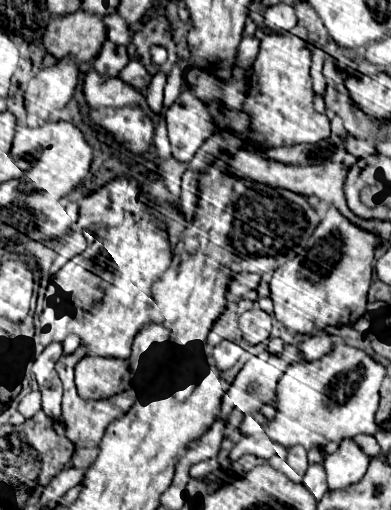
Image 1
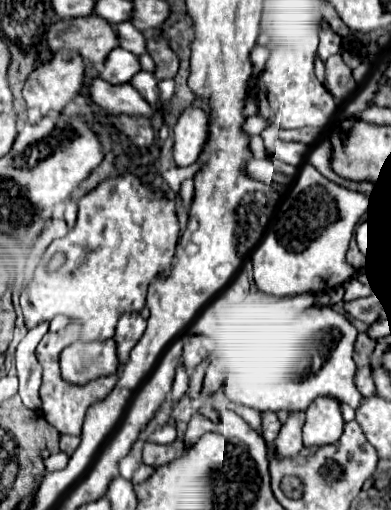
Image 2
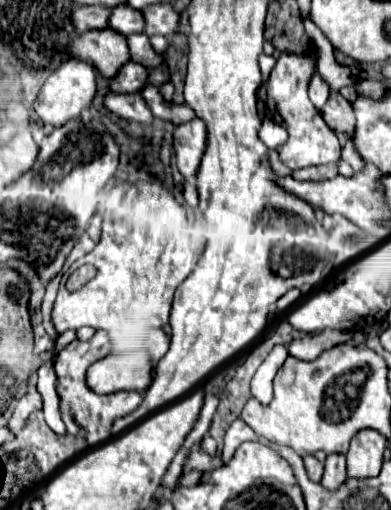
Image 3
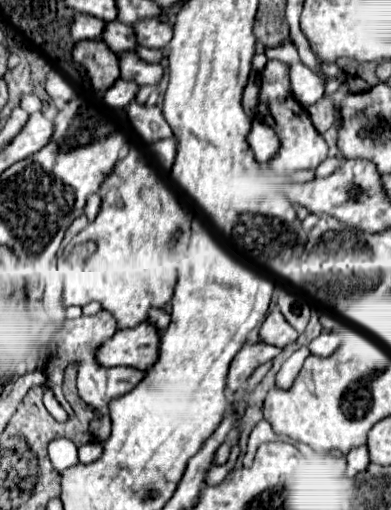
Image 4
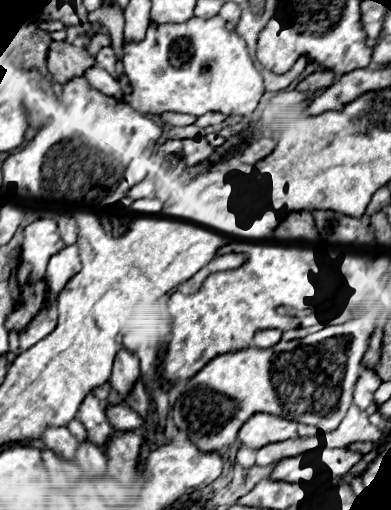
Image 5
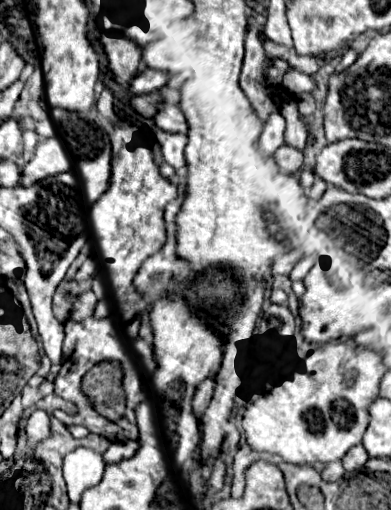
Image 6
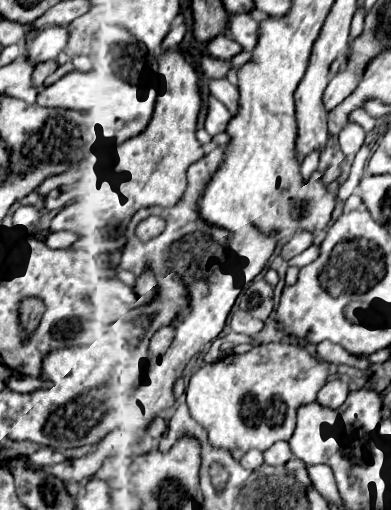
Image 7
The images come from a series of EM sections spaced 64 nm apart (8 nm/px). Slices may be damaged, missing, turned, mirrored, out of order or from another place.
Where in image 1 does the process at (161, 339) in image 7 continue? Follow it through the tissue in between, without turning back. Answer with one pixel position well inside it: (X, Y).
(226, 354)

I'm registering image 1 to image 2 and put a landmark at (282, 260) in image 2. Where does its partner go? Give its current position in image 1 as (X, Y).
(306, 296)

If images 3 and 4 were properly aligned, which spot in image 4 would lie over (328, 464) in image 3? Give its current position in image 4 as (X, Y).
(344, 459)

